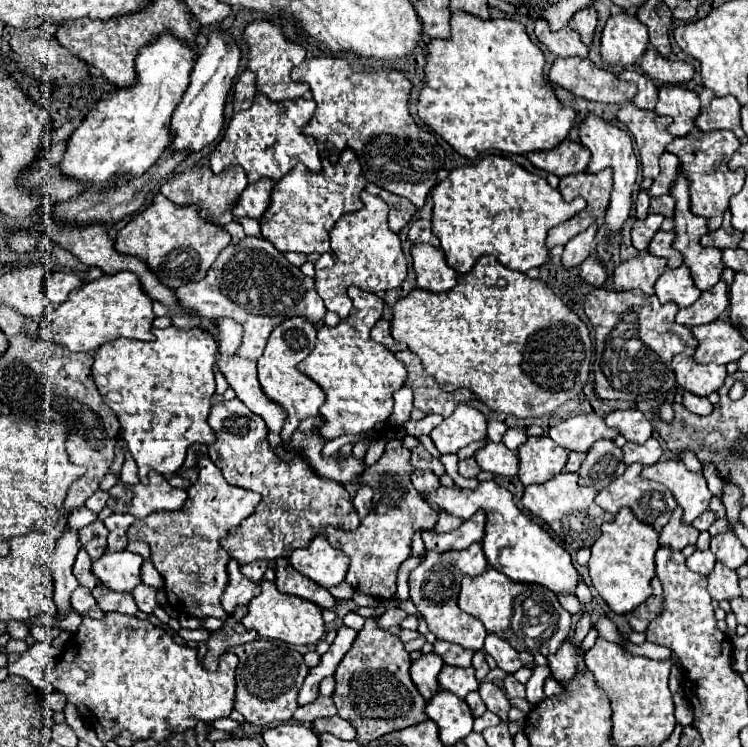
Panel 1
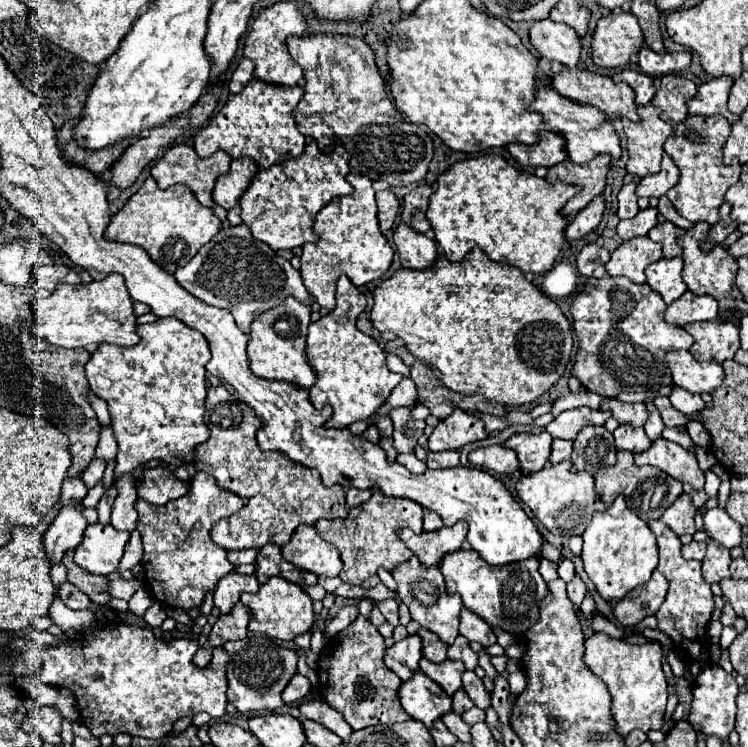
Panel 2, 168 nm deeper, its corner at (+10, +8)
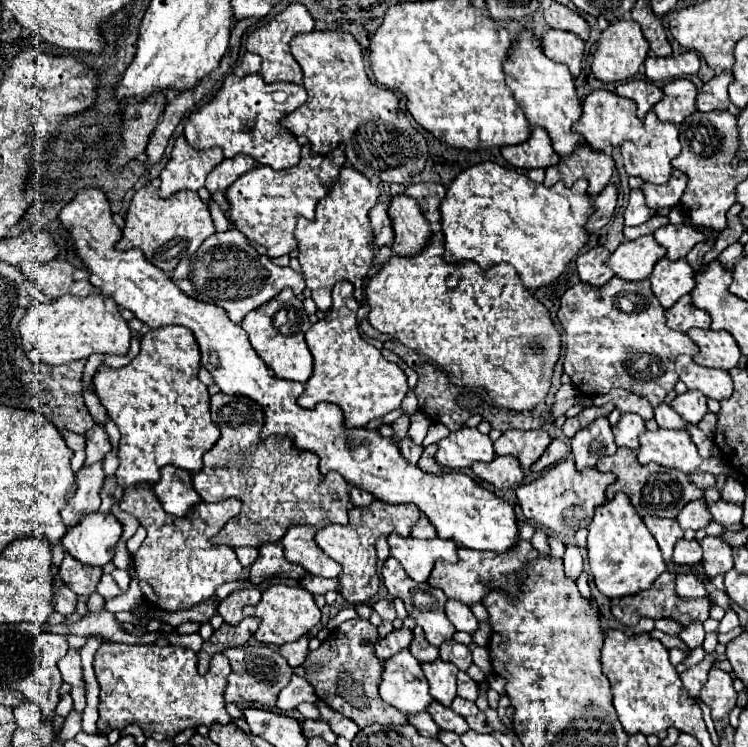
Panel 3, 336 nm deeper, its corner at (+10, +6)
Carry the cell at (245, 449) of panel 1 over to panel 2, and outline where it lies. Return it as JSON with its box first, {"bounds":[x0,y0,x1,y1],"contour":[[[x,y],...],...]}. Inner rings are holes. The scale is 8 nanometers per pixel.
{"bounds":[194,386,348,550],"contour":[[[210,386],[206,396],[206,414],[204,420],[210,428],[210,438],[204,444],[198,444],[194,450],[194,470],[210,472],[216,478],[216,484],[224,490],[230,490],[242,498],[248,498],[248,504],[234,516],[220,520],[212,526],[212,540],[224,548],[224,550],[242,550],[242,548],[262,548],[266,544],[278,544],[284,546],[290,542],[292,532],[300,524],[314,524],[320,518],[334,520],[334,518],[346,518],[348,506],[346,506],[346,494],[344,488],[334,484],[326,488],[320,480],[320,474],[316,470],[310,470],[298,462],[292,462],[290,458],[282,456],[280,452],[262,452],[256,444],[256,430],[258,430],[258,418],[250,406],[244,402],[238,402],[226,388]]]}

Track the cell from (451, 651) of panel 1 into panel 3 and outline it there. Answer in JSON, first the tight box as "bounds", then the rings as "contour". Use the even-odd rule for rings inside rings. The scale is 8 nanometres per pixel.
{"bounds":[410,626,438,662],"contour":[[[416,626],[412,632],[414,632],[412,644],[410,644],[410,652],[412,652],[412,656],[414,656],[416,660],[420,660],[420,662],[434,662],[434,660],[438,658],[438,648],[426,642],[422,628]]]}

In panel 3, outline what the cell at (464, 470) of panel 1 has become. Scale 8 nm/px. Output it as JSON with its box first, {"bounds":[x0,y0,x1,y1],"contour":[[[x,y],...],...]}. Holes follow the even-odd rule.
{"bounds":[418,444,442,474],"contour":[[[432,444],[432,446],[426,446],[420,460],[418,460],[418,468],[430,472],[430,474],[440,474],[442,472],[442,466],[434,460],[434,454],[438,450],[438,444]]]}

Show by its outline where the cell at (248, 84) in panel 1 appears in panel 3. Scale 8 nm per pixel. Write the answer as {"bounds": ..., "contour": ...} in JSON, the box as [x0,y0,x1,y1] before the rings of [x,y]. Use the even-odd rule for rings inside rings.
{"bounds":[234,52,260,78],"contour":[[[246,52],[240,60],[240,64],[234,68],[234,74],[242,78],[242,76],[248,76],[248,74],[256,74],[258,70],[260,70],[260,56]]]}

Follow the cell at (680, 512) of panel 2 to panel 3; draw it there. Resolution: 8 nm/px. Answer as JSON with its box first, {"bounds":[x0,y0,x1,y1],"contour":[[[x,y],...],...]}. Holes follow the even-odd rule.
{"bounds":[676,498,714,530],"contour":[[[700,498],[700,500],[694,500],[690,504],[686,504],[682,508],[682,512],[676,516],[678,524],[682,526],[682,530],[700,530],[700,528],[706,528],[714,518],[710,516],[708,512],[708,506],[706,506],[706,500]]]}

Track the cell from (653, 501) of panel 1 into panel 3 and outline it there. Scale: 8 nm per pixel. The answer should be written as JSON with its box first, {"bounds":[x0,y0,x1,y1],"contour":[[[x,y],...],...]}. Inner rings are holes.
{"bounds":[596,448,704,518],"contour":[[[618,448],[614,456],[604,456],[602,460],[598,460],[596,468],[600,472],[614,472],[616,474],[616,482],[610,484],[610,488],[606,490],[606,498],[610,500],[616,492],[624,492],[630,502],[634,504],[636,512],[640,516],[658,516],[658,518],[676,518],[678,512],[692,500],[698,500],[704,496],[704,490],[700,490],[698,486],[694,486],[690,482],[690,478],[682,472],[676,472],[672,468],[660,466],[660,464],[646,464],[640,466],[636,460],[636,452],[630,448]]]}

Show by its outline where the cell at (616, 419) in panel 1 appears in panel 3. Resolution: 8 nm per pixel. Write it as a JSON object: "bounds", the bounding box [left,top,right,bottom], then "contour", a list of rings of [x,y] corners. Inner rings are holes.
{"bounds":[592,388,654,420],"contour":[[[614,388],[610,390],[608,394],[602,394],[602,396],[594,396],[592,402],[594,406],[602,406],[606,402],[614,402],[616,408],[624,414],[624,412],[634,412],[638,416],[642,416],[644,420],[650,420],[654,418],[654,408],[648,404],[646,398],[638,396],[638,394],[632,394],[632,392],[626,392],[624,388]]]}

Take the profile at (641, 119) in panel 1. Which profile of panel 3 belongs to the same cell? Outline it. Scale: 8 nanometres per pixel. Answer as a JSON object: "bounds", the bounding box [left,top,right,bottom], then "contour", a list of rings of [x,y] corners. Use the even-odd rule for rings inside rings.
{"bounds":[622,112,680,184],"contour":[[[654,112],[644,118],[646,132],[652,136],[648,146],[634,146],[632,142],[622,144],[622,158],[628,176],[642,178],[650,184],[666,184],[672,176],[672,158],[680,152],[678,130],[672,122],[660,122]]]}

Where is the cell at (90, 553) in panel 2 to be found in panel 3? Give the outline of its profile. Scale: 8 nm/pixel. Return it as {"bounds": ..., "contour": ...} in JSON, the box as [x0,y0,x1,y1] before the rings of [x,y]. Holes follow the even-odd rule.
{"bounds":[62,512,122,566],"contour":[[[90,512],[82,514],[78,524],[72,526],[62,544],[68,554],[88,566],[104,566],[114,556],[114,544],[122,536],[122,524],[114,514]]]}

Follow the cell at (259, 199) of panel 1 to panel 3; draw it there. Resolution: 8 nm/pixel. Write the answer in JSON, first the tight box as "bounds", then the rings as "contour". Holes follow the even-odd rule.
{"bounds":[206,154,254,192],"contour":[[[238,154],[234,158],[226,158],[226,160],[222,160],[222,164],[218,164],[218,168],[214,168],[210,172],[210,176],[206,178],[206,188],[210,192],[216,192],[216,190],[224,192],[230,184],[234,184],[234,180],[238,176],[252,170],[252,166],[254,166],[254,160],[244,154]]]}

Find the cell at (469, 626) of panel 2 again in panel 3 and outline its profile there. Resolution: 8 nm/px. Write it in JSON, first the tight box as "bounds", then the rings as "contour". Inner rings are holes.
{"bounds":[446,600,478,634],"contour":[[[448,600],[446,602],[446,616],[454,624],[456,630],[464,630],[464,632],[472,634],[478,628],[478,620],[470,612],[470,608],[466,604],[458,602],[458,600]]]}

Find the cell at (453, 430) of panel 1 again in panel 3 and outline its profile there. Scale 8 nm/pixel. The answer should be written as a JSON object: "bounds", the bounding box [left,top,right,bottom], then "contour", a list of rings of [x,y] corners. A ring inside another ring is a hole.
{"bounds":[436,428,496,468],"contour":[[[462,428],[438,442],[436,462],[444,468],[470,468],[474,462],[492,462],[496,452],[492,440],[478,428]]]}

